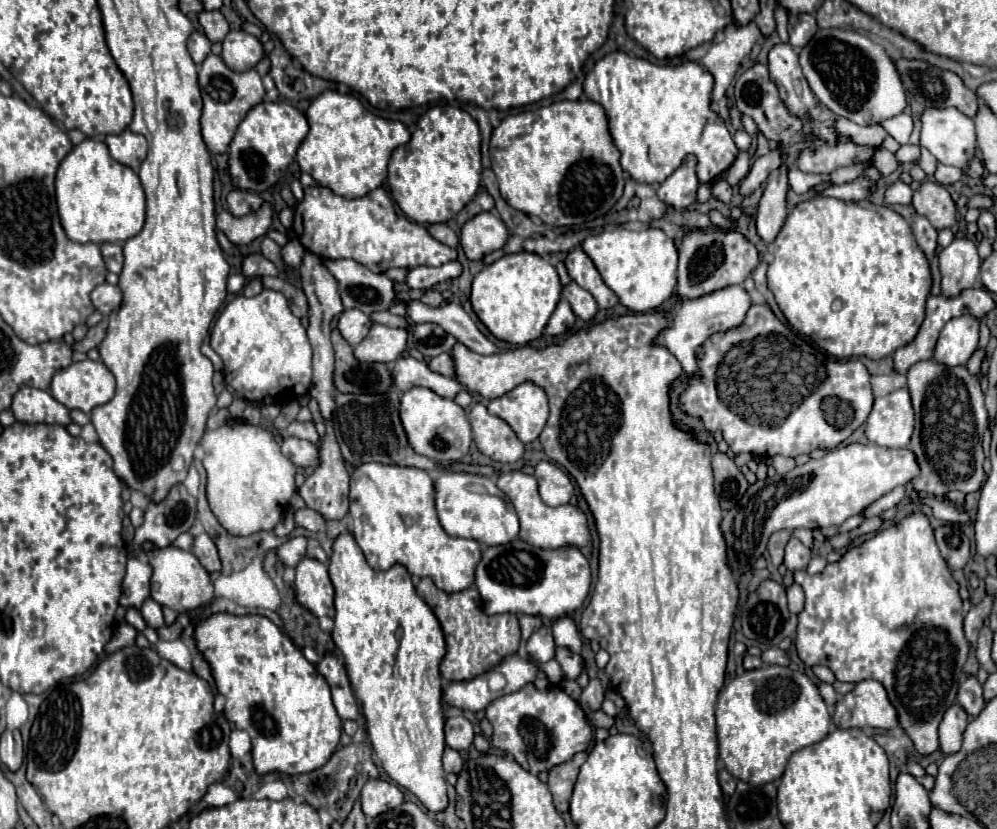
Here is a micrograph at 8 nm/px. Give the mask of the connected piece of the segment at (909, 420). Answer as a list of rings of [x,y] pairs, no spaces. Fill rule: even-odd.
[[[906,388],[876,398],[866,422],[866,436],[884,448],[906,448],[914,430],[914,410]]]

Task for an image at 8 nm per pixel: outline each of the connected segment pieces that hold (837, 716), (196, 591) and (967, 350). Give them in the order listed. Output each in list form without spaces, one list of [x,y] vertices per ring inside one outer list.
[[[862,680],[852,692],[844,694],[836,702],[832,716],[838,728],[894,728],[898,724],[896,710],[888,702],[886,690],[876,680]]]
[[[176,546],[158,548],[148,554],[148,562],[154,568],[152,574],[152,600],[156,600],[160,606],[172,608],[176,614],[186,614],[190,610],[202,608],[212,604],[216,594],[212,594],[212,580],[210,572],[200,566],[198,558],[192,552],[180,550]]]
[[[966,314],[952,318],[940,332],[934,360],[944,366],[964,366],[978,348],[978,318]]]

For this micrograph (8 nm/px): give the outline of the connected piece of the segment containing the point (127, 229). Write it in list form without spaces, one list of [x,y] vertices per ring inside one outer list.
[[[86,138],[82,144],[74,146],[62,160],[56,172],[56,204],[64,232],[74,242],[126,242],[142,230],[146,216],[146,198],[138,174],[132,168],[116,162],[108,154],[108,146],[104,142],[92,138]]]

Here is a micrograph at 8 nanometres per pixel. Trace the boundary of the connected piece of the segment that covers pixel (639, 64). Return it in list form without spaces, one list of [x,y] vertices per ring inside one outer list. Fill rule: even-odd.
[[[610,52],[606,54],[596,66],[592,72],[588,72],[586,76],[586,82],[584,82],[584,94],[594,100],[594,102],[602,102],[604,104],[604,110],[606,110],[606,116],[608,116],[608,128],[610,128],[610,136],[614,140],[614,146],[620,150],[620,164],[622,164],[622,170],[626,170],[632,178],[636,178],[636,182],[648,182],[652,186],[664,182],[676,168],[680,168],[684,164],[684,158],[688,154],[696,156],[696,174],[698,174],[698,180],[700,184],[712,184],[720,174],[724,174],[732,164],[734,160],[738,158],[738,148],[732,140],[732,134],[728,132],[724,120],[710,108],[710,96],[712,96],[712,74],[708,74],[708,70],[704,70],[700,64],[696,62],[684,62],[680,66],[656,66],[656,64],[650,64],[648,60],[642,60],[642,58],[634,58],[634,56],[628,56],[624,52]],[[600,78],[606,78],[608,80],[608,90],[610,90],[610,100],[608,102],[602,102],[602,94],[600,94],[600,88],[598,88],[598,80]]]

